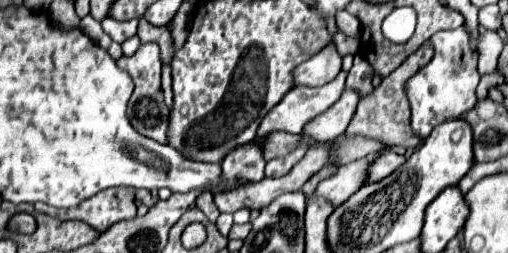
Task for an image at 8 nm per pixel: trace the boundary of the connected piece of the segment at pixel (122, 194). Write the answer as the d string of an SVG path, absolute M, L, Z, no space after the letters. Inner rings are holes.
M107 188L91 196L89 200L81 202L75 210L57 212L59 218L77 218L89 224L97 232L105 232L111 224L123 218L135 218L135 188Z

